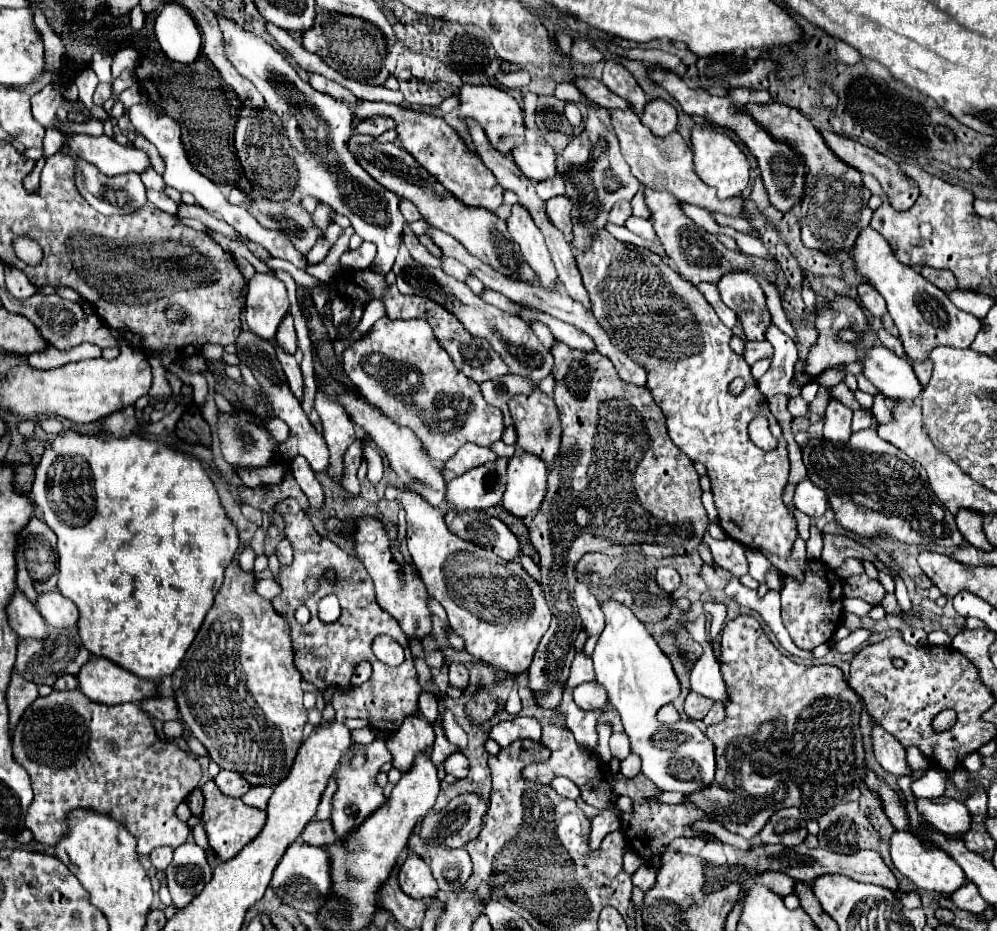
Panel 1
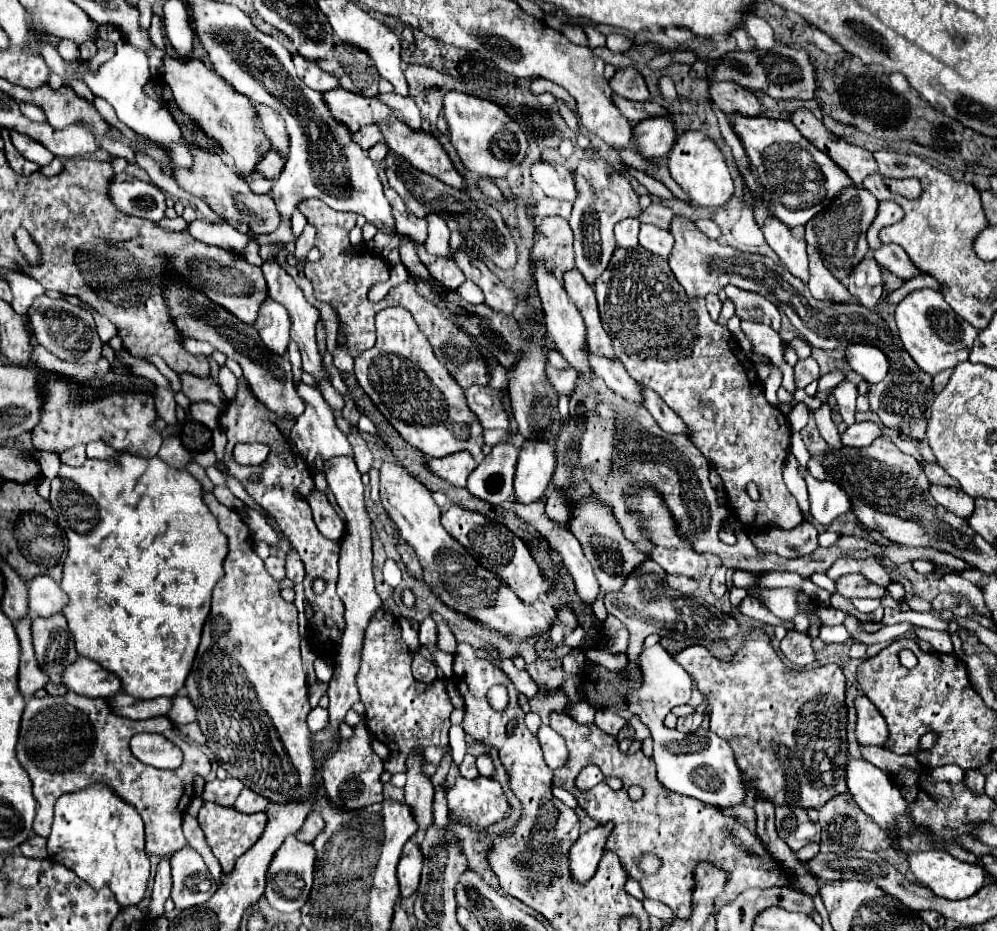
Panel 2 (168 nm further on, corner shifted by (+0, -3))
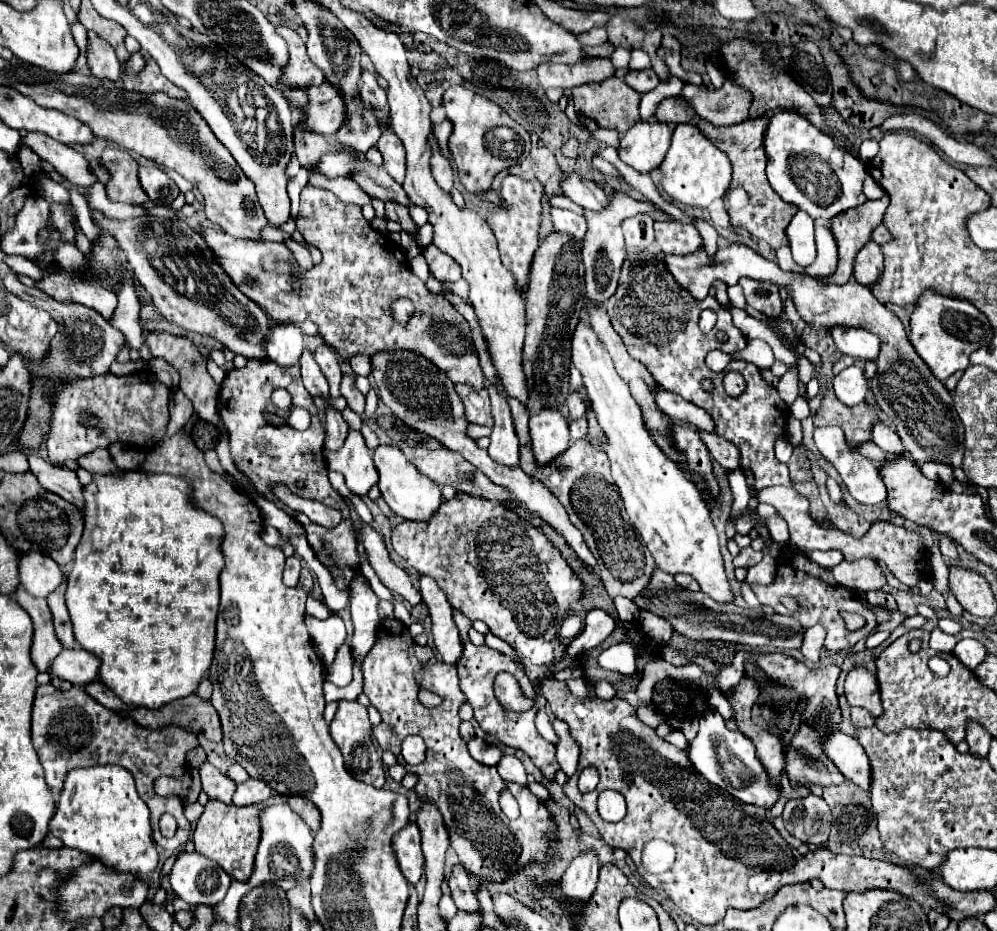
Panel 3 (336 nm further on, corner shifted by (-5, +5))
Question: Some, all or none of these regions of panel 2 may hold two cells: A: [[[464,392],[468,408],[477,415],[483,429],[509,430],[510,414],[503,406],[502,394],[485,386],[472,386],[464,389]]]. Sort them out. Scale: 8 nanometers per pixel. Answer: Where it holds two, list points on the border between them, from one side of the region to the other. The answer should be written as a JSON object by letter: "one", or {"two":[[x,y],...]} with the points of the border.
{"A":"one"}

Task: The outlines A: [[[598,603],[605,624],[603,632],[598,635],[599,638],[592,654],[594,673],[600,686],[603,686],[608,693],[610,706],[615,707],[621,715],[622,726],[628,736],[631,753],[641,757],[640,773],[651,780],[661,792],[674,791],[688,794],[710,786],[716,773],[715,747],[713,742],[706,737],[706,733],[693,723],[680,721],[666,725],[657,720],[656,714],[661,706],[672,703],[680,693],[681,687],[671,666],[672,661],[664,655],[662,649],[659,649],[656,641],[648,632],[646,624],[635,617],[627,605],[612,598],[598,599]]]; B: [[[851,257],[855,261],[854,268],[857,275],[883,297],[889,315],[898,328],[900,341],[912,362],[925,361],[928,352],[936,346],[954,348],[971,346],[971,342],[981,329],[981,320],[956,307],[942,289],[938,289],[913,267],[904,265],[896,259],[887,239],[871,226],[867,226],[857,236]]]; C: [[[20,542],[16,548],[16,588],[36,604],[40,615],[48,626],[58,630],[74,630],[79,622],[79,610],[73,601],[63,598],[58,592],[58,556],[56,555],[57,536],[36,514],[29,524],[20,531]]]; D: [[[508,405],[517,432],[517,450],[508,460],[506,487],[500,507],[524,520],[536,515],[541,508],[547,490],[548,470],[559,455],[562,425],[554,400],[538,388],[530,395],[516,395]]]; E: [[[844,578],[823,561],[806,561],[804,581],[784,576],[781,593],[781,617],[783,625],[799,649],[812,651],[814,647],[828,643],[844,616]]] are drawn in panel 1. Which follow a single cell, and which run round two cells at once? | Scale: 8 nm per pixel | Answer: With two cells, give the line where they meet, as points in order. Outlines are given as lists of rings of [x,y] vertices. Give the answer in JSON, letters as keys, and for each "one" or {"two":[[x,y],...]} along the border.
{"A":"one","B":"one","C":{"two":[[57,592],[44,591],[35,600],[36,603]]},"D":{"two":[[517,449],[535,454],[549,468]]},"E":"one"}

